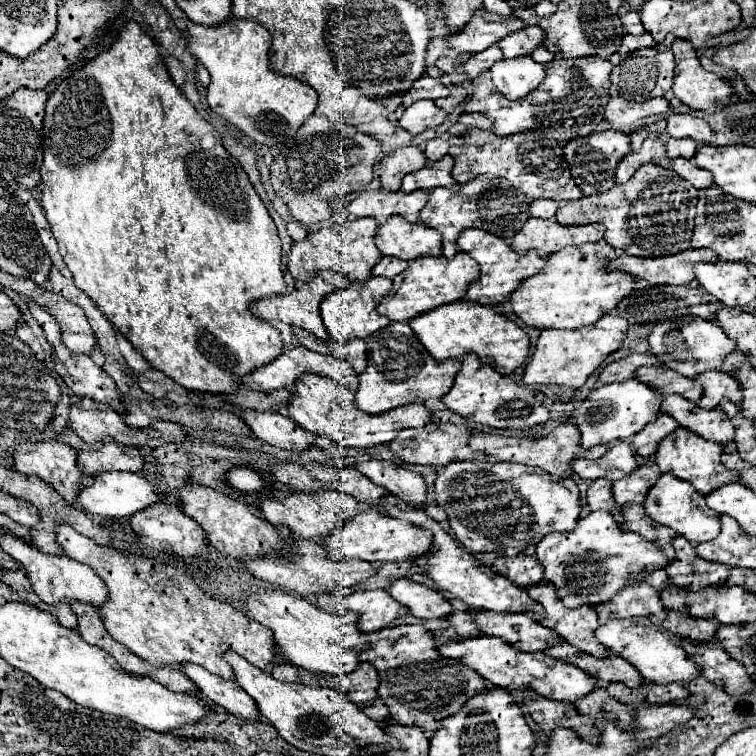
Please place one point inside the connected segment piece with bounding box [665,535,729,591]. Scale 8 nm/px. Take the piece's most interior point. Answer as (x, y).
(691, 572)

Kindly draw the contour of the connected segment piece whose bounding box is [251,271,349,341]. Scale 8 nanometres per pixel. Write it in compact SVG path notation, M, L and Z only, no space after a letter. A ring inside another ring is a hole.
M321 271L315 279L311 279L309 283L303 283L301 287L297 287L295 291L291 293L285 293L285 295L277 295L277 297L271 297L271 299L259 299L259 301L253 301L251 303L251 311L255 317L261 317L265 321L271 321L271 319L279 319L287 325L297 325L297 327L303 327L307 331L311 331L315 337L319 339L327 339L329 333L325 331L325 325L321 321L321 315L319 315L319 303L321 299L331 293L331 291L339 291L339 289L345 289L347 287L347 277L335 273L335 271Z

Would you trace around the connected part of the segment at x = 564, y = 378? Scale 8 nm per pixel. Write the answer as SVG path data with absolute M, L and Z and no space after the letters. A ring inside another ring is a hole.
M609 313L603 315L599 321L585 325L581 329L543 329L537 339L531 361L523 371L523 383L527 385L553 383L559 387L577 389L607 359L609 353L619 349L621 341L625 339L625 333L627 333L627 319L617 315L613 317Z

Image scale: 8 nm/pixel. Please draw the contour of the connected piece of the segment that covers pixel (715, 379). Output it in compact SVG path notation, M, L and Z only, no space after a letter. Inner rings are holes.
M717 369L705 371L693 379L699 379L699 383L703 387L703 397L699 399L699 407L703 407L703 409L715 409L723 397L729 397L735 403L741 401L739 383L723 371L717 371Z

